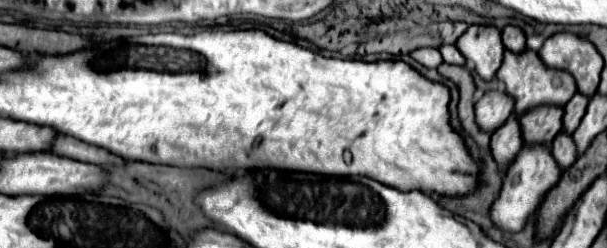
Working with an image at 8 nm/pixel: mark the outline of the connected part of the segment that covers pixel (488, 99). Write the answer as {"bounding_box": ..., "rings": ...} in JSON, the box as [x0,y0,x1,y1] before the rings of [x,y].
{"bounding_box":[475,91,513,131],"rings":[[[487,91],[475,103],[475,121],[483,131],[499,129],[513,113],[513,97],[503,91]]]}

